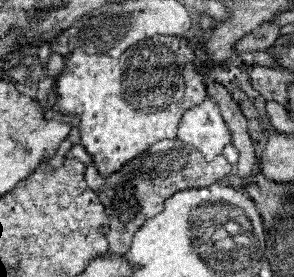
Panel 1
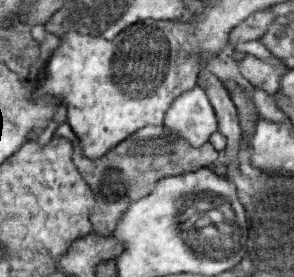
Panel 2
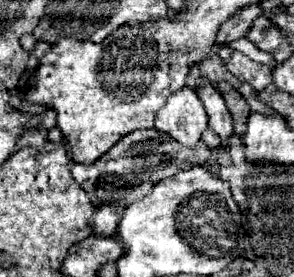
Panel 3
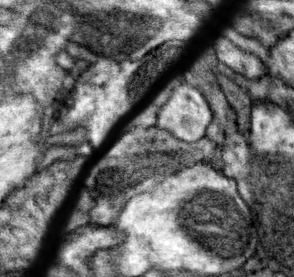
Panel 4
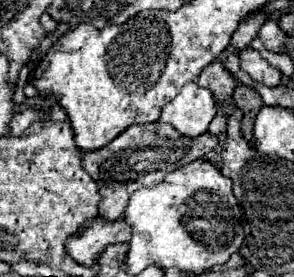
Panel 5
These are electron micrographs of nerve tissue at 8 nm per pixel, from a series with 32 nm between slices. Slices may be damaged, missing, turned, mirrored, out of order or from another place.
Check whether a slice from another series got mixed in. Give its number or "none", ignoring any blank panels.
none

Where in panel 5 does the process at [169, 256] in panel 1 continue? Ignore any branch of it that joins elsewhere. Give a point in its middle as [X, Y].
[191, 222]

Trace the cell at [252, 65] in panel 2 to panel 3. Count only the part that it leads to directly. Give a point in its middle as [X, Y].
[251, 72]

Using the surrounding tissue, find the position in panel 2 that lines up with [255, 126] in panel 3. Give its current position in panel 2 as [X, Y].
[264, 130]

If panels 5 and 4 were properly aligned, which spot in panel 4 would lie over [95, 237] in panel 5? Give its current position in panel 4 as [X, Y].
[88, 241]

